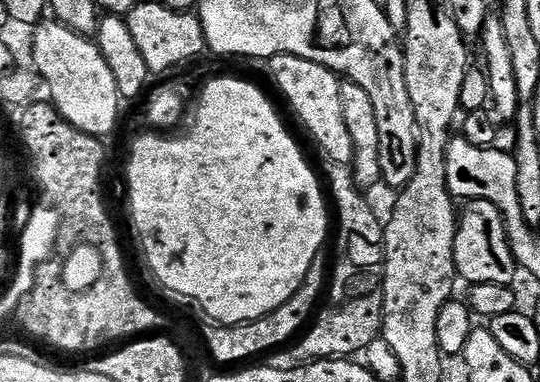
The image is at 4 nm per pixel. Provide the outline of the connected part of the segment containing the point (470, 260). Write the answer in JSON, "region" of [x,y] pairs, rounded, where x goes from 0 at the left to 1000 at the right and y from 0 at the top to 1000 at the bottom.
{"region":[[[869,526],[856,539],[846,568],[843,605],[843,712],[865,733],[867,749],[891,741],[946,746],[952,738],[954,657],[939,623],[939,597],[928,573],[928,552],[904,526]]]}

